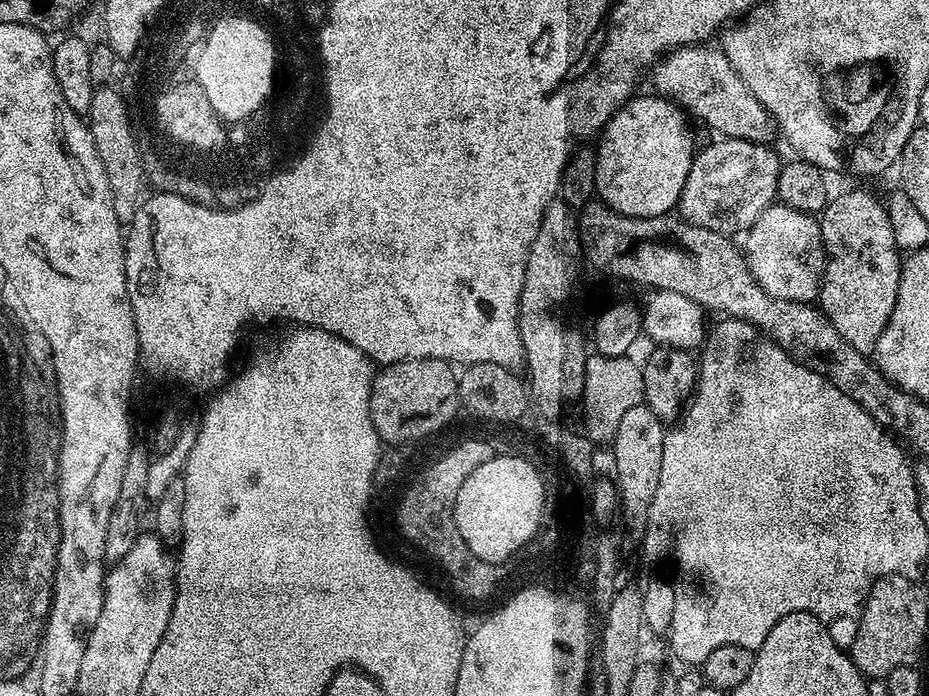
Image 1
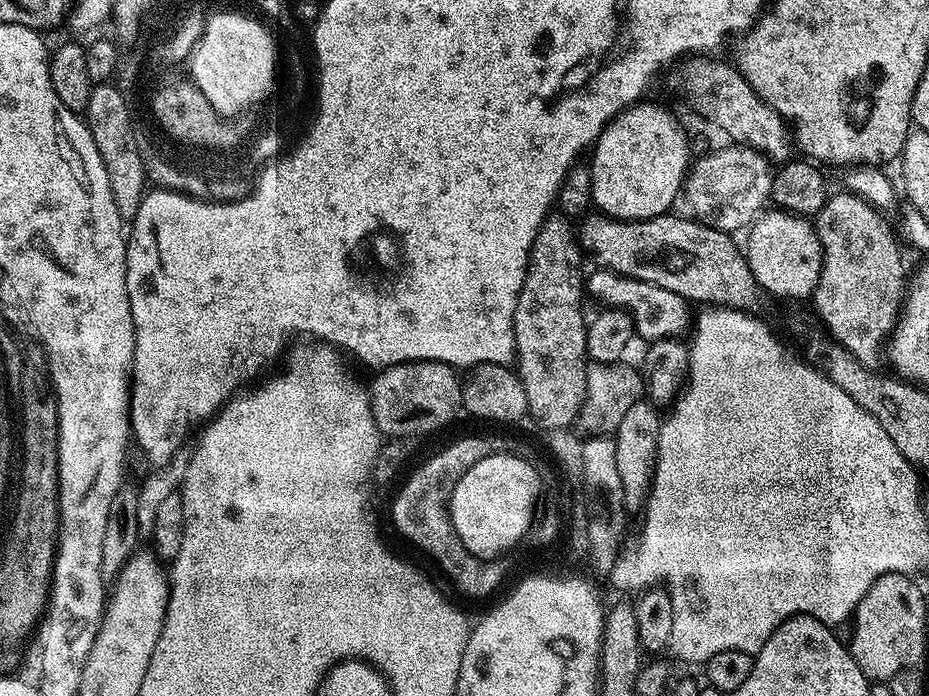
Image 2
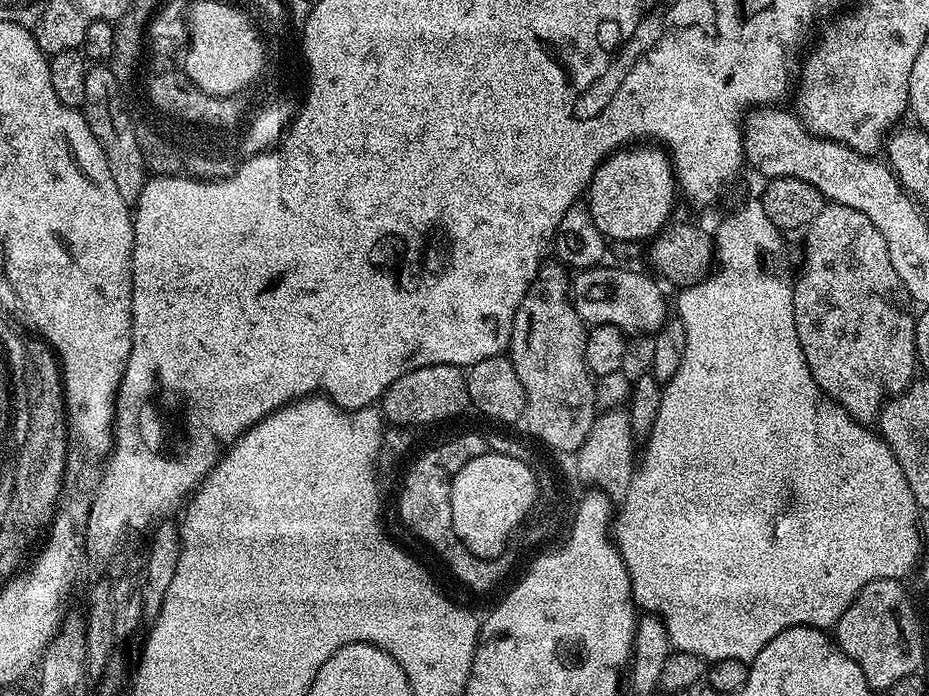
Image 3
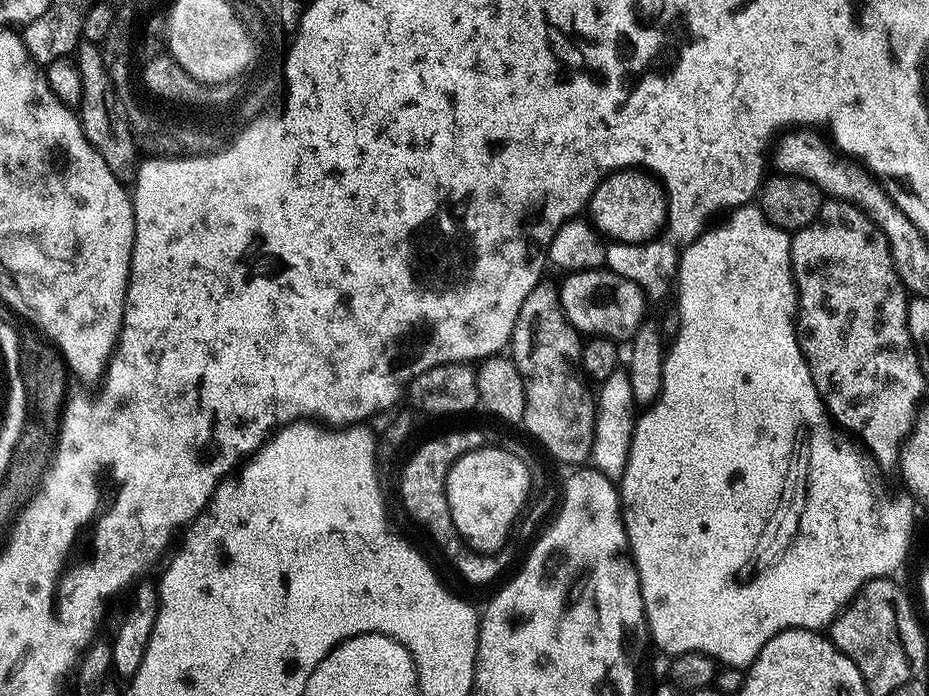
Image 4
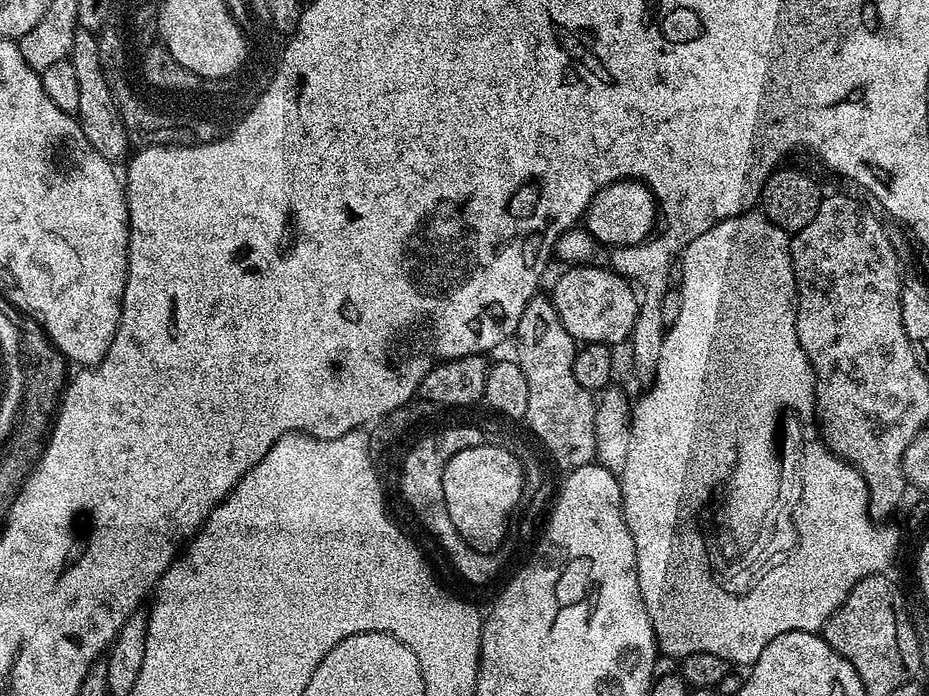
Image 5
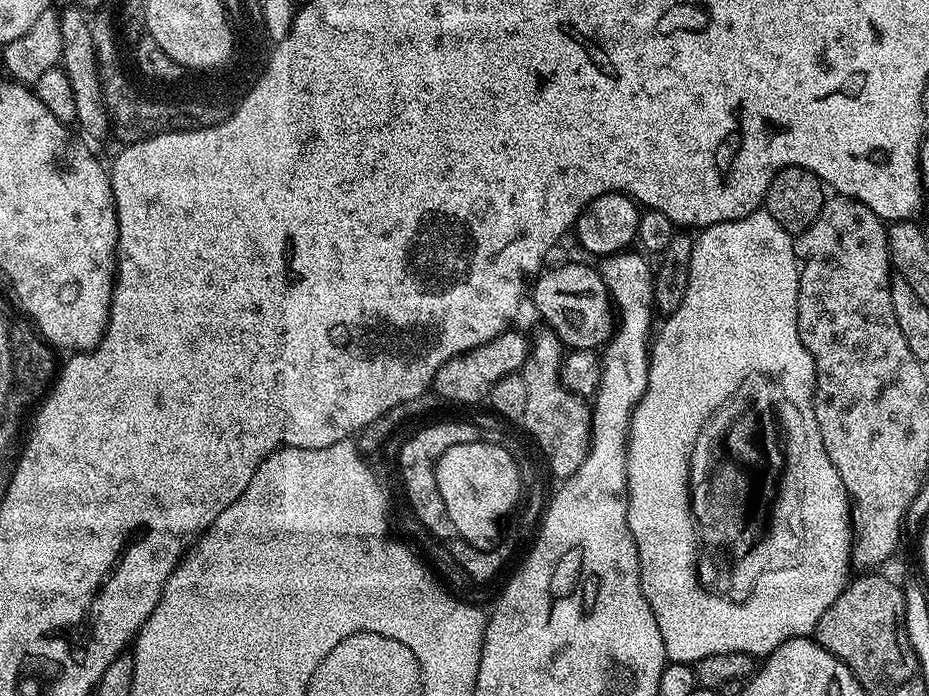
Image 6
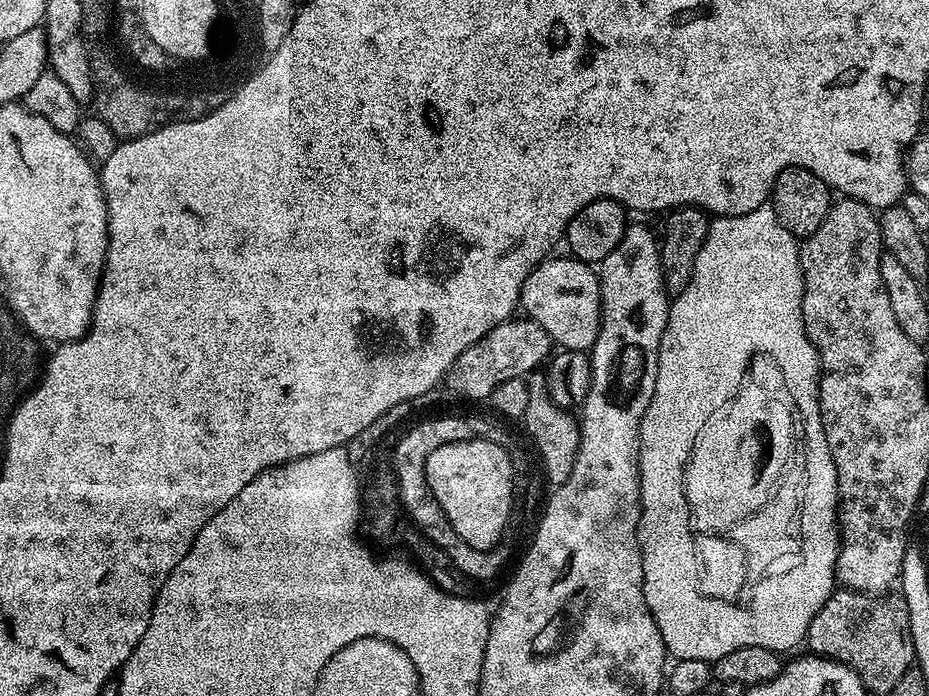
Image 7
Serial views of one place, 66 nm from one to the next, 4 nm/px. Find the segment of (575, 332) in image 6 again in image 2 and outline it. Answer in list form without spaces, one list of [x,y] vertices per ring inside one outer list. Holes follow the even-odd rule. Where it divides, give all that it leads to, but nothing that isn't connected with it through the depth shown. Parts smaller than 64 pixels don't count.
[[[600,268],[595,271],[586,276],[587,295],[589,297],[592,295],[600,303],[598,304],[600,306],[627,312],[629,318],[632,319],[635,335],[639,339],[641,336],[644,342],[674,338],[687,324],[689,327],[688,308],[690,308],[690,304],[678,294],[636,277],[619,276],[617,272],[611,272],[609,268]]]

